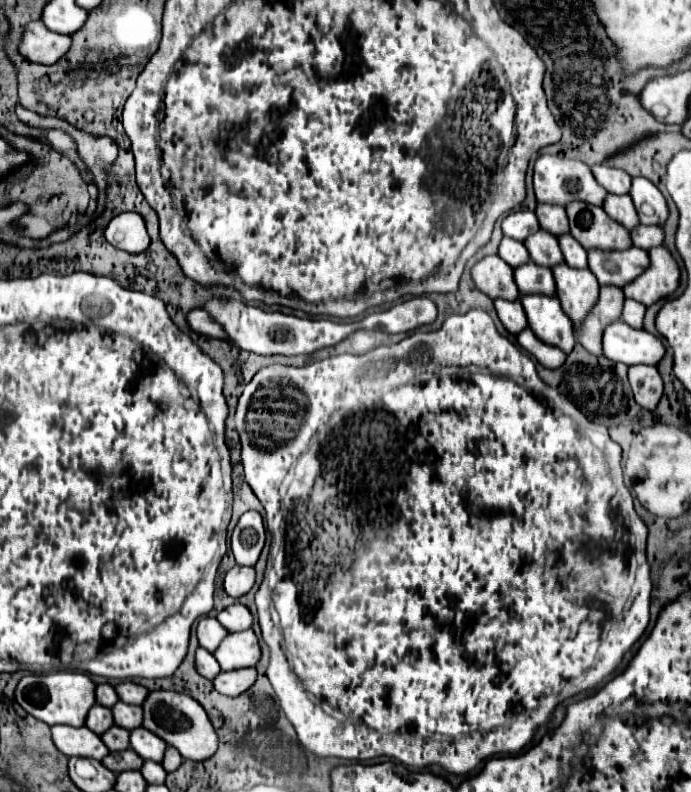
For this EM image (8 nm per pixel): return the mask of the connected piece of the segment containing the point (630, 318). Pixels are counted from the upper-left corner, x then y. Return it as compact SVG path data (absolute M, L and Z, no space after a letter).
M626 300L624 302L624 310L622 310L622 320L634 328L642 328L644 324L644 314L646 314L646 306L636 302L636 300Z

